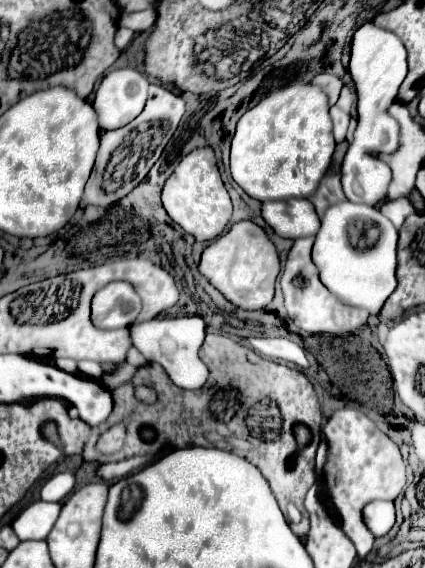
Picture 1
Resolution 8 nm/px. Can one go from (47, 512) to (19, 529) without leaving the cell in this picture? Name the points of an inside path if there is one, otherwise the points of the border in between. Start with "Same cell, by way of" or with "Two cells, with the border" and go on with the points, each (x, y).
Same cell, by way of (33, 515)

